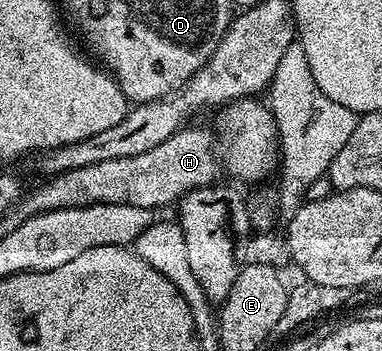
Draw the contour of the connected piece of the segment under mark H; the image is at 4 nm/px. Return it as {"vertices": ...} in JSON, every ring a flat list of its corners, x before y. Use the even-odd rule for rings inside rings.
{"vertices":[[184,126,174,132,160,146,152,146,144,154,128,158,112,158,92,166,51,175,39,188,25,193,16,205,17,219,27,220,41,212,75,208,85,204,127,204,157,210,165,204,177,205,178,201,194,188,208,188,220,174,220,160,211,133,202,128]]}

